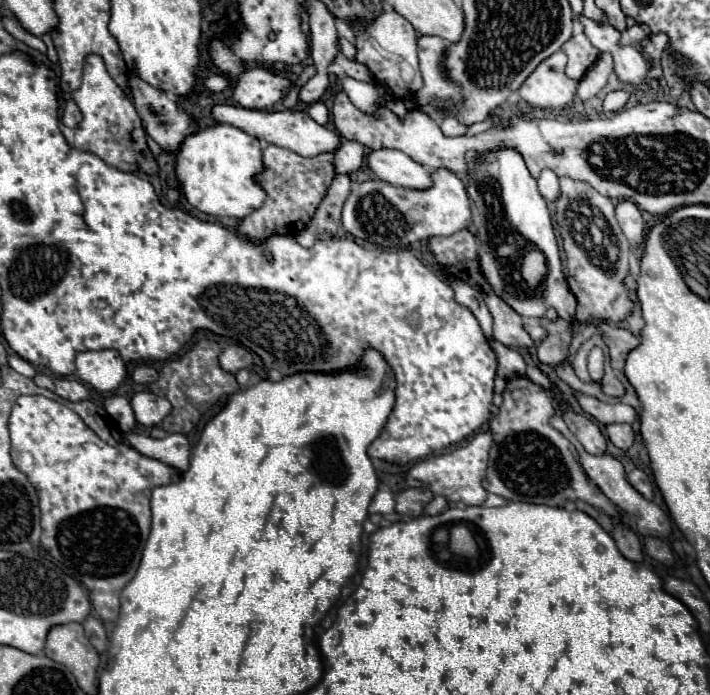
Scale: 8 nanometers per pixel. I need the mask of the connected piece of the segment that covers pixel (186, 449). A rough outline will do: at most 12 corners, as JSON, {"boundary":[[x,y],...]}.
{"boundary":[[127,433],[139,453],[187,471],[191,445],[185,435],[163,439]]}

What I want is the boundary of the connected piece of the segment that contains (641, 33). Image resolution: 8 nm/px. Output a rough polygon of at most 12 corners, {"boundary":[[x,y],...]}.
{"boundary":[[635,23],[625,29],[621,43],[637,43],[651,33],[649,25]]}

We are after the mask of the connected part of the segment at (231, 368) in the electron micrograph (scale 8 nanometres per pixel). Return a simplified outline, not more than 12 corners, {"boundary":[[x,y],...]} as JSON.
{"boundary":[[229,345],[219,355],[225,371],[237,373],[251,367],[253,353],[241,345]]}

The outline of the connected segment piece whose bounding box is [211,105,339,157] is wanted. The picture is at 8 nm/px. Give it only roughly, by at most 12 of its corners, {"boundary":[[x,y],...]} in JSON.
{"boundary":[[215,105],[217,123],[303,157],[335,151],[339,135],[305,111]]}

